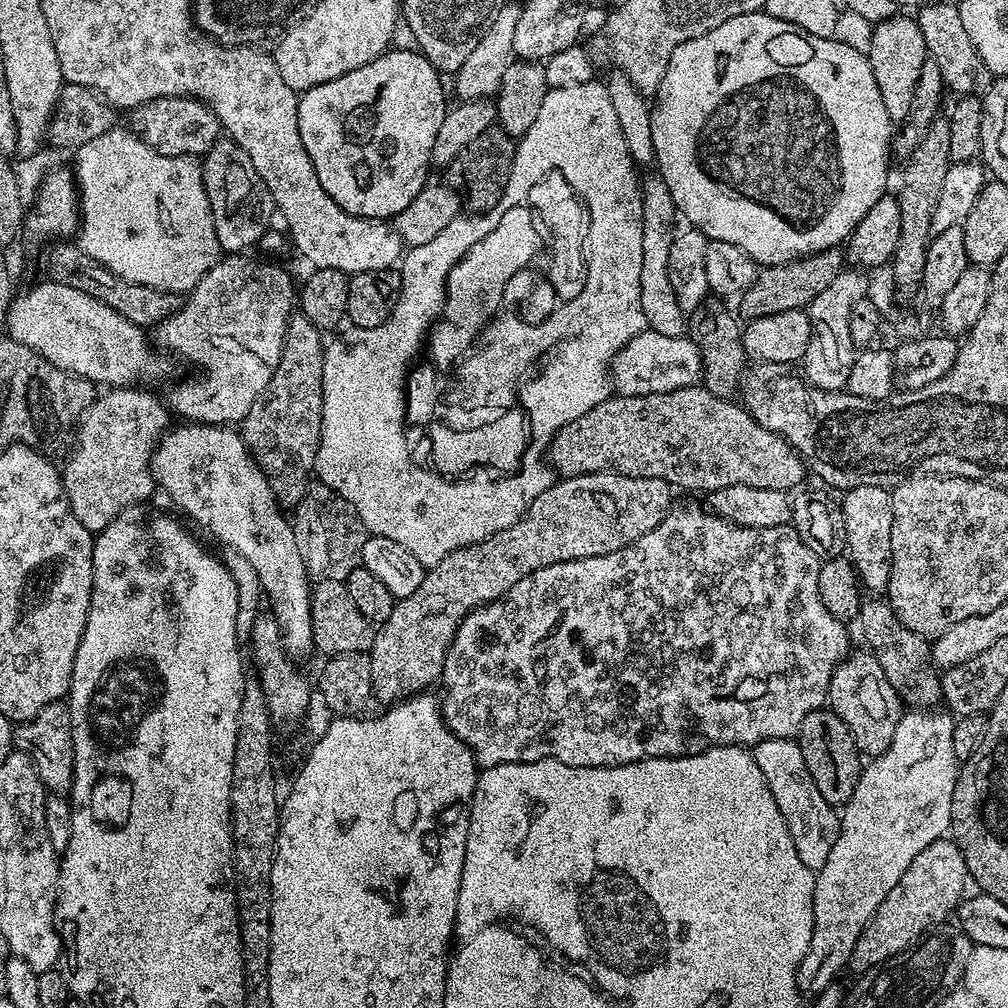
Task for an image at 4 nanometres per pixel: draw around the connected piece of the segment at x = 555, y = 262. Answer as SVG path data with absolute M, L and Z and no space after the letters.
M553 170L534 184L527 203L546 237L547 247L548 244L552 247L552 257L548 260L547 283L553 293L556 291L557 301L565 302L582 294L582 286L585 286L587 278L587 260L583 257L583 244L588 231L588 210L583 200L572 191L570 182L566 182L563 174Z

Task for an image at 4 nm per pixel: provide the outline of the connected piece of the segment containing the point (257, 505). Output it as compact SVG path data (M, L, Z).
M184 422L181 423L181 428L176 426L169 427L165 432L164 437L160 439L160 443L156 445L154 454L152 455L152 478L157 485L160 484L164 487L164 492L193 520L196 524L201 524L206 531L210 532L216 539L221 540L225 544L225 549L233 552L238 552L246 558L246 562L250 562L250 566L254 566L254 570L258 574L260 579L260 587L263 595L272 603L270 608L270 615L276 619L278 626L280 627L280 637L284 643L284 651L293 658L299 658L304 656L309 651L313 651L314 645L312 643L312 588L310 587L310 577L308 574L308 567L303 564L302 555L298 552L297 543L294 538L294 528L290 523L289 517L282 516L278 511L278 505L276 503L276 496L272 492L267 478L264 477L264 472L256 464L256 459L248 453L248 448L244 445L244 440L240 436L239 431L235 427L232 428L219 428L219 423L213 422L210 424L202 424L199 422Z

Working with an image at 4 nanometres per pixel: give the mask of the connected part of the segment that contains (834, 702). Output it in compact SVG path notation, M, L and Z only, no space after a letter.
M853 651L834 670L830 678L826 704L837 721L848 727L847 735L851 743L865 757L875 758L888 749L894 738L894 730L898 730L902 701L894 686L890 686L890 682L882 674L878 658L873 656L871 651L863 651Z

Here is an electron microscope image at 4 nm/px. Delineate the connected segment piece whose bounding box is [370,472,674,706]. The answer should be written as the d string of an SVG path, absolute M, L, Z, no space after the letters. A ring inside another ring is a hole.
M617 472L565 476L538 494L538 498L534 498L522 519L514 522L514 526L442 558L438 566L425 571L422 586L418 586L414 594L397 600L394 614L390 614L390 618L386 618L386 622L379 625L375 633L370 649L370 674L375 699L380 699L384 706L391 706L431 689L428 687L441 679L444 656L456 636L458 626L474 609L505 596L514 582L522 582L522 578L533 576L546 566L610 554L636 543L638 538L650 534L650 530L664 521L668 509L674 504L672 492L673 485L662 478L634 478Z

